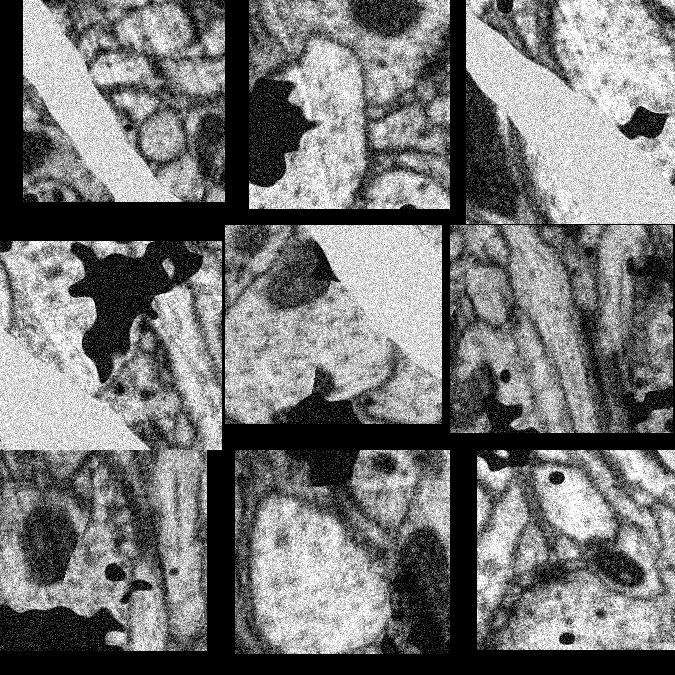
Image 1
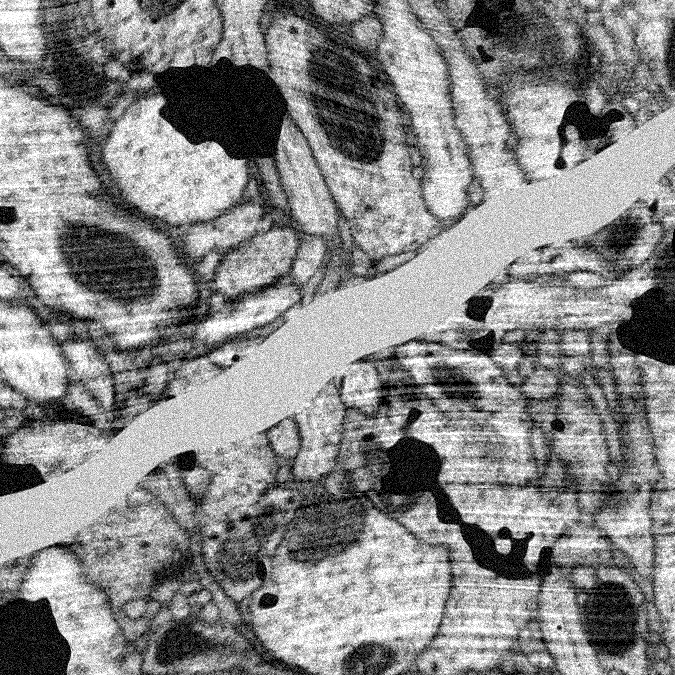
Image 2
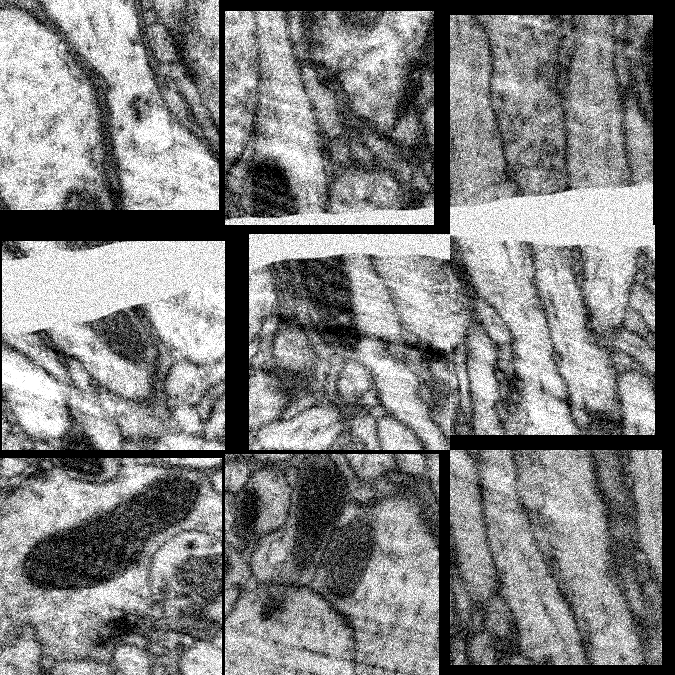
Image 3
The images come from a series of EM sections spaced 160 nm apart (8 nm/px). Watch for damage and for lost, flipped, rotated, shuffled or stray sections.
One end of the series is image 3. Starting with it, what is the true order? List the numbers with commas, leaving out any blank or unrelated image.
3, 1, 2

